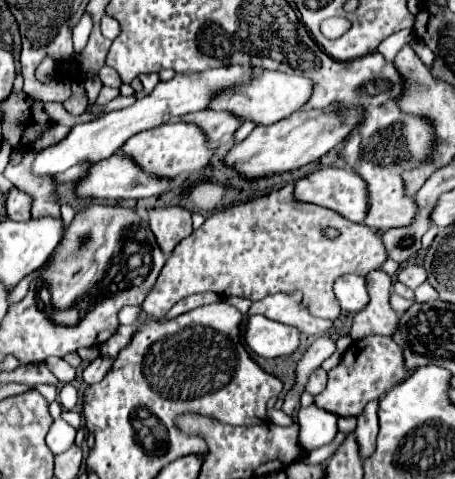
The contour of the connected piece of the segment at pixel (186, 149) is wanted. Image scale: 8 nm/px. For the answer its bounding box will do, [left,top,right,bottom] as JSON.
[122,122,214,180]

